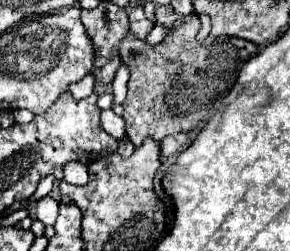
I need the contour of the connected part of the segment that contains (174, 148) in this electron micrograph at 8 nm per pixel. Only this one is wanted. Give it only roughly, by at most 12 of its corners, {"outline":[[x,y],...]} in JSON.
{"outline":[[177,133],[161,141],[165,157],[179,155],[189,147],[189,135]]}

